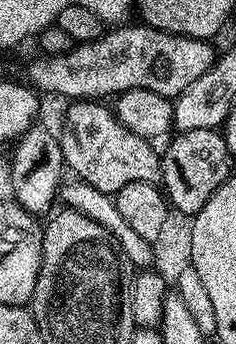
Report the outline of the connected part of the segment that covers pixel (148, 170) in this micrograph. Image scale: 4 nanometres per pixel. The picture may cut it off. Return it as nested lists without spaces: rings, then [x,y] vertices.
[[[73,102],[69,105],[69,113],[65,116],[65,129],[59,132],[59,143],[61,146],[61,155],[64,163],[78,177],[80,183],[95,186],[95,190],[116,194],[123,186],[131,182],[148,182],[148,184],[157,184],[161,177],[161,156],[152,143],[139,134],[131,134],[127,126],[119,123],[116,115],[103,108],[99,102]]]

